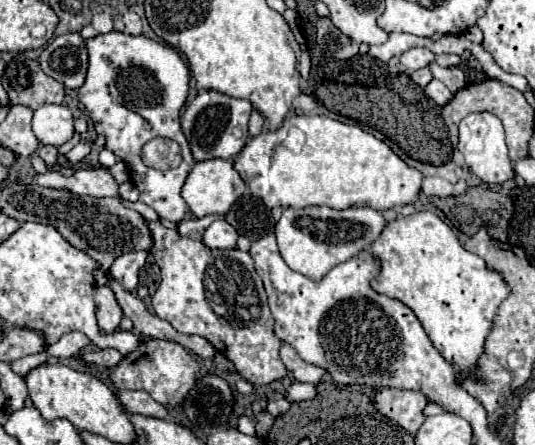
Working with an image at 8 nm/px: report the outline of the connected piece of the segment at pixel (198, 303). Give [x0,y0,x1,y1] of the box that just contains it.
[149,222,287,386]

